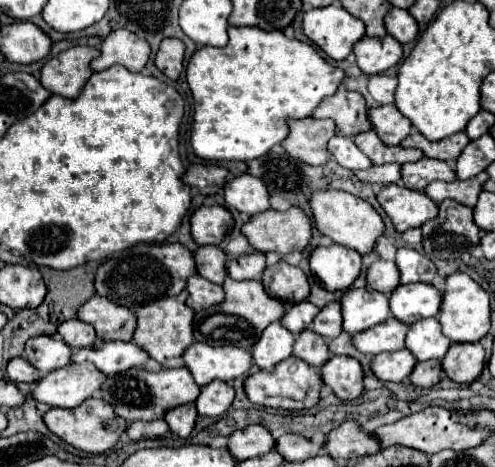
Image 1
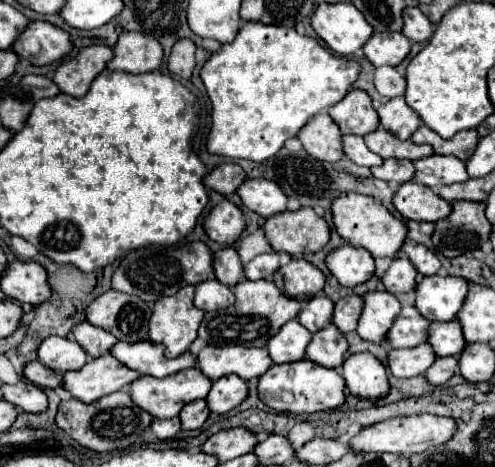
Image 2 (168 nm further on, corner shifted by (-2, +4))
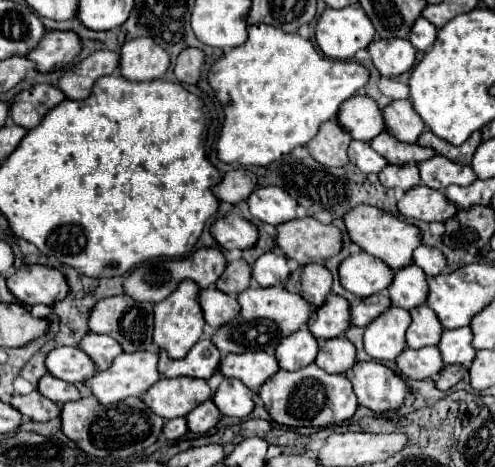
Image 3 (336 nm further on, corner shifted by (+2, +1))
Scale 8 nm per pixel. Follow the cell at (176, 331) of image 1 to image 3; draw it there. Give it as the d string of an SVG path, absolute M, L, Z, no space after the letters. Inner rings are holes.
M184 280L166 300L154 306L154 342L158 348L166 350L170 358L184 358L190 348L200 340L204 328L204 314L198 304L200 286L192 280Z

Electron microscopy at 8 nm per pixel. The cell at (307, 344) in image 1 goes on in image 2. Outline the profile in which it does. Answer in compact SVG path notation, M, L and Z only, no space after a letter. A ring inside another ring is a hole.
M336 325L324 327L324 331L316 331L306 347L306 357L318 365L340 369L344 359L348 357L348 343Z

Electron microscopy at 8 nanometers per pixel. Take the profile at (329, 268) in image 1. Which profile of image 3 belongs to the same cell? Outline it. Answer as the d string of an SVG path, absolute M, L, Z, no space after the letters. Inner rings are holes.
M366 252L352 254L340 264L342 286L360 298L386 290L392 284L392 274L384 262Z

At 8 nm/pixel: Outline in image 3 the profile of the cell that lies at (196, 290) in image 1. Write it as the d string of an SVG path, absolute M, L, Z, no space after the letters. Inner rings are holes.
M208 288L200 292L200 306L204 310L208 326L212 326L214 330L228 324L232 318L236 318L236 312L240 312L240 304L234 296Z

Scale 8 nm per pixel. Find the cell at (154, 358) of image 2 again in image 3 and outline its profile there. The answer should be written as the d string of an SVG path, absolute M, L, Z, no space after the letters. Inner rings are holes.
M206 334L202 340L186 354L186 358L172 360L164 350L160 350L160 364L158 370L166 378L176 378L176 376L190 376L190 378L202 378L208 380L218 372L220 364L220 350L216 350L212 338Z

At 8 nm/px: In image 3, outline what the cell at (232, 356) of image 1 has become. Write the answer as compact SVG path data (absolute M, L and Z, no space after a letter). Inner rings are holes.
M268 352L228 354L220 362L222 376L238 378L254 392L258 392L262 382L268 382L278 370L280 370L280 364L276 362L276 356Z

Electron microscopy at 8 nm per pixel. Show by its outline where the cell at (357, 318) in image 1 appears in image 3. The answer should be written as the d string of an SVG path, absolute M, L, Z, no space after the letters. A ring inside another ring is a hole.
M388 308L388 312L380 314L372 324L366 326L364 346L366 352L380 362L390 362L398 358L406 350L404 334L410 326L410 312L404 308Z

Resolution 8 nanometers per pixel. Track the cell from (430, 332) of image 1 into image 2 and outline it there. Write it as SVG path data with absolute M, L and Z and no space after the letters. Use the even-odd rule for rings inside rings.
M432 321L430 327L428 327L428 339L426 339L430 345L432 345L432 351L436 351L438 357L444 357L444 355L460 355L466 341L462 337L462 329L456 321L452 323L436 323Z

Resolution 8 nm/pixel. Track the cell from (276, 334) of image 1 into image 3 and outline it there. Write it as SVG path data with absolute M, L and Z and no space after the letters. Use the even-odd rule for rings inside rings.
M308 328L290 334L276 348L276 358L280 362L280 368L284 370L300 370L308 366L316 360L316 354L318 354L318 340L312 338L312 332Z

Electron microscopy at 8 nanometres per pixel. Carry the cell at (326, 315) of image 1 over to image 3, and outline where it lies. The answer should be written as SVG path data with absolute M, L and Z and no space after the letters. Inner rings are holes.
M384 294L368 296L360 304L352 306L352 322L354 322L354 326L368 326L374 318L384 314L384 310L388 310L390 306L392 306L392 302Z

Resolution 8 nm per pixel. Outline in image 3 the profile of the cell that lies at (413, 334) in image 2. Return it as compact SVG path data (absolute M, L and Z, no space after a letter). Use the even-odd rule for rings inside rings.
M426 304L410 310L412 324L406 332L406 342L410 348L424 348L424 346L438 346L440 334L444 328L440 326L440 320L436 318L434 310Z

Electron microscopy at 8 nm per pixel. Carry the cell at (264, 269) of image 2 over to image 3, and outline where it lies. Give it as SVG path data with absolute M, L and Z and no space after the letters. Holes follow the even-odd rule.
M264 252L256 260L256 264L252 268L252 276L254 276L254 280L258 280L260 286L284 284L290 276L288 258L280 252Z

